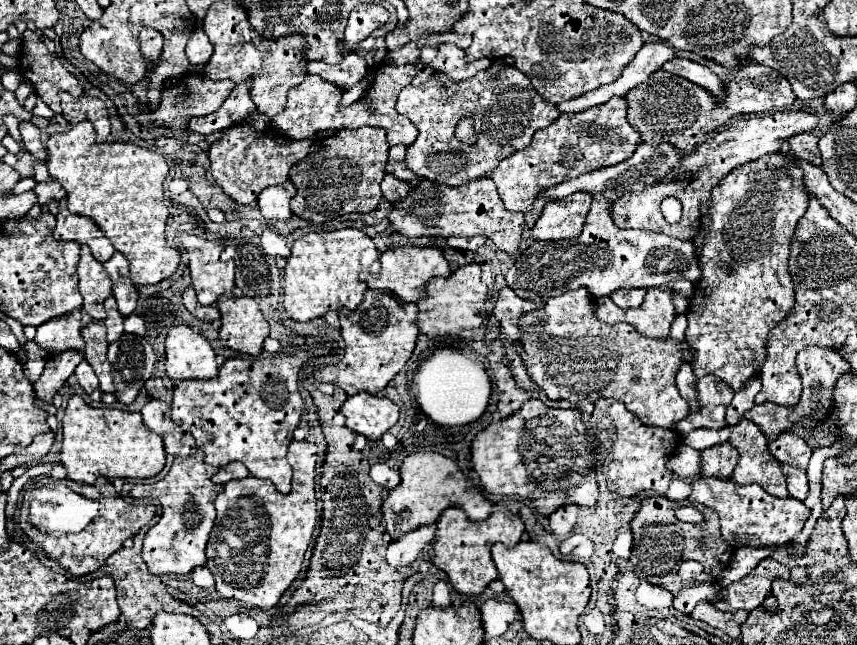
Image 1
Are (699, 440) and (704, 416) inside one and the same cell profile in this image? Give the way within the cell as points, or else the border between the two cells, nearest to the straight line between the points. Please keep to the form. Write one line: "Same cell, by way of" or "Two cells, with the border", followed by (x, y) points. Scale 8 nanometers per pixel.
Two cells, with the border (683, 437), (690, 435), (692, 432), (695, 432), (695, 429), (703, 428), (719, 430), (727, 426)

